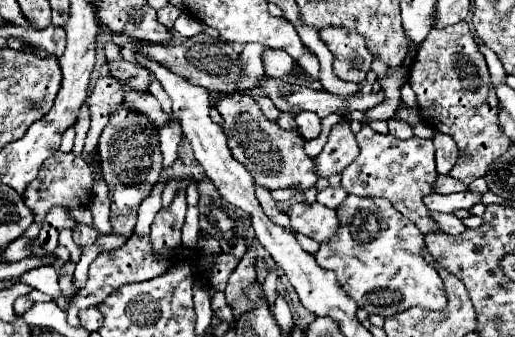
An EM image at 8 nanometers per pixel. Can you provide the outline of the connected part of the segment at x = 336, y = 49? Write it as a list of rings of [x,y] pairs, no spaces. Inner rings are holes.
[[[327,27],[319,29],[319,39],[333,53],[333,73],[343,81],[363,83],[367,73],[371,71],[373,55],[369,53],[363,35],[343,29],[343,27]]]

